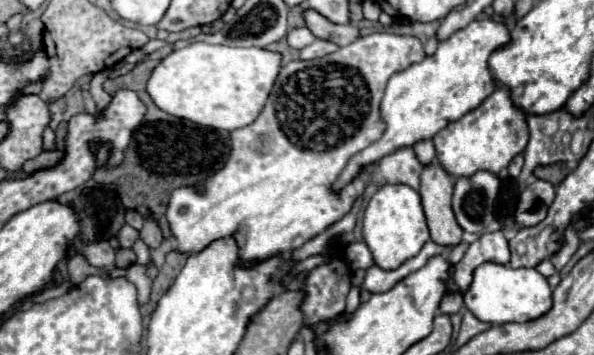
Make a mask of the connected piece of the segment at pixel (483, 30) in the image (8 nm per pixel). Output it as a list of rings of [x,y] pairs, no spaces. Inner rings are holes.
[[[492,18],[472,20],[466,28],[454,32],[446,42],[440,42],[434,56],[426,56],[422,62],[412,64],[408,70],[394,74],[386,86],[386,94],[380,106],[382,120],[386,122],[382,138],[350,160],[334,188],[338,190],[348,184],[362,166],[378,162],[386,154],[392,154],[396,148],[412,146],[422,138],[432,138],[438,130],[448,126],[448,122],[454,122],[480,106],[480,102],[496,90],[496,80],[490,72],[488,58],[494,50],[508,42],[510,30],[504,22],[496,22]]]

